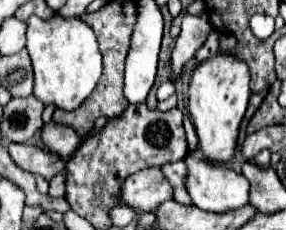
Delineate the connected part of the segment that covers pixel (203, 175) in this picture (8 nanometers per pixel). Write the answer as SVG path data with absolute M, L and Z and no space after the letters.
M193 151L185 157L187 167L189 167L189 175L187 175L187 191L193 199L193 205L203 209L203 211L211 211L211 213L227 213L227 211L235 211L241 209L249 203L249 181L235 173L233 169L225 167L225 165L207 165L207 161L203 161L203 157Z

